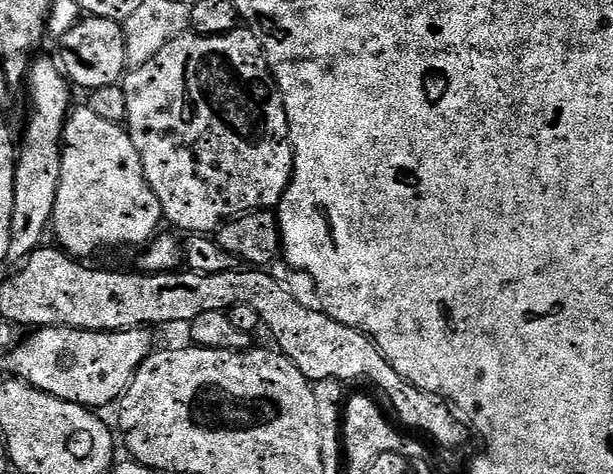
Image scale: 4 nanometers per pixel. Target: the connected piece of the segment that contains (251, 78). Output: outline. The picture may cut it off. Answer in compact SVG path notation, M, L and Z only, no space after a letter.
M238 29L227 35L203 36L196 33L180 35L177 39L172 39L163 49L153 52L151 58L134 66L137 68L133 67L123 79L125 115L129 118L127 130L139 153L143 173L155 197L159 197L164 222L178 227L179 230L185 231L184 233L208 236L224 227L230 219L236 219L238 215L248 215L250 211L276 209L285 196L285 191L289 188L289 182L293 176L293 142L289 140L289 118L285 112L285 96L277 88L277 82L273 80L269 60L265 57L265 48L260 38L252 30L249 31Z

